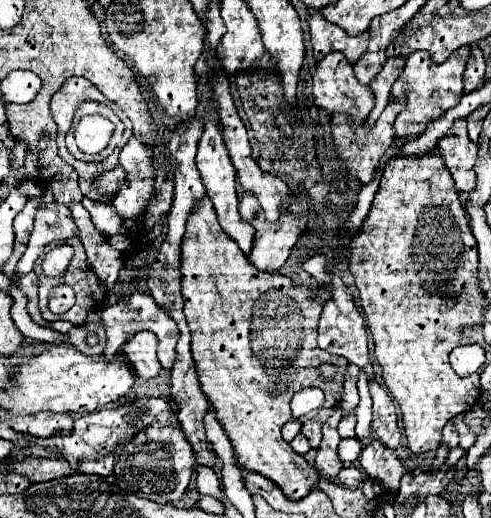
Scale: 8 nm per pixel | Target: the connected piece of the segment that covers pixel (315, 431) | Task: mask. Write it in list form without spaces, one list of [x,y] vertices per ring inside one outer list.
[[[322,408],[312,420],[302,426],[302,434],[310,440],[310,446],[316,450],[322,439],[322,424],[334,413],[334,408]]]

